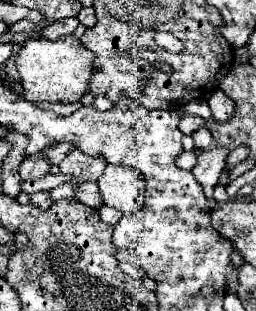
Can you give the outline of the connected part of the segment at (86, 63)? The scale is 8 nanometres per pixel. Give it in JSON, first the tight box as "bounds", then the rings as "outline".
{"bounds":[16,36,94,102],"outline":[[[66,36],[62,40],[44,40],[32,38],[26,40],[16,60],[18,74],[22,78],[22,98],[30,102],[78,102],[84,92],[88,92],[88,84],[94,72],[94,54],[88,52],[74,36]]]}

